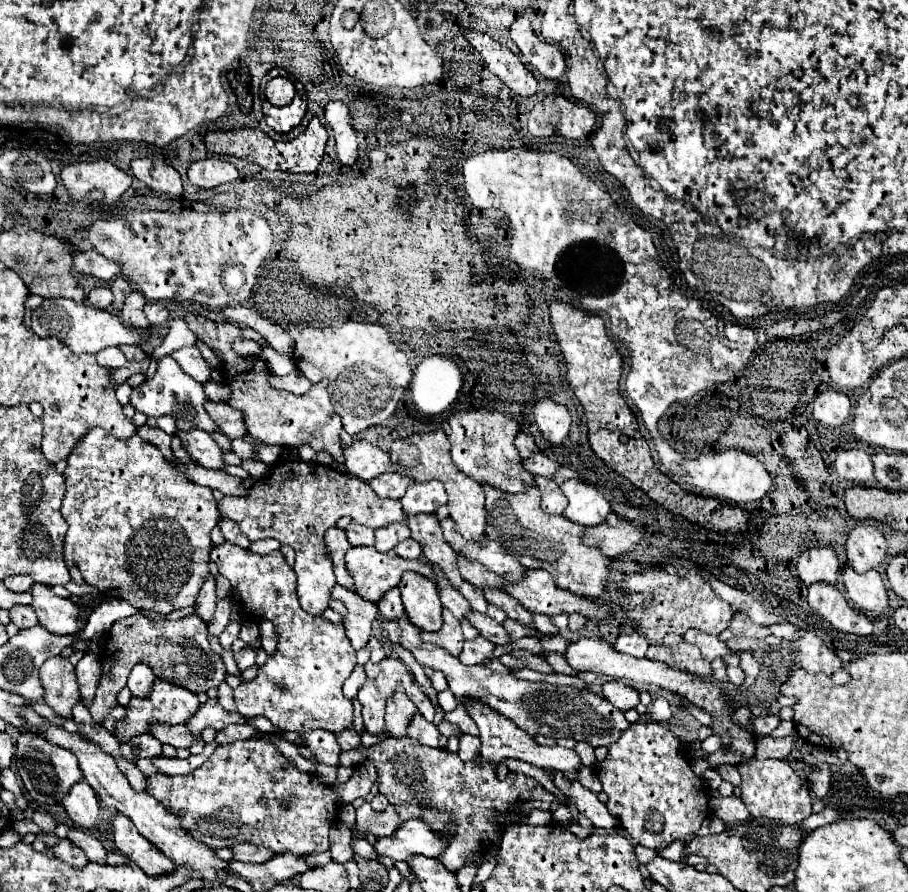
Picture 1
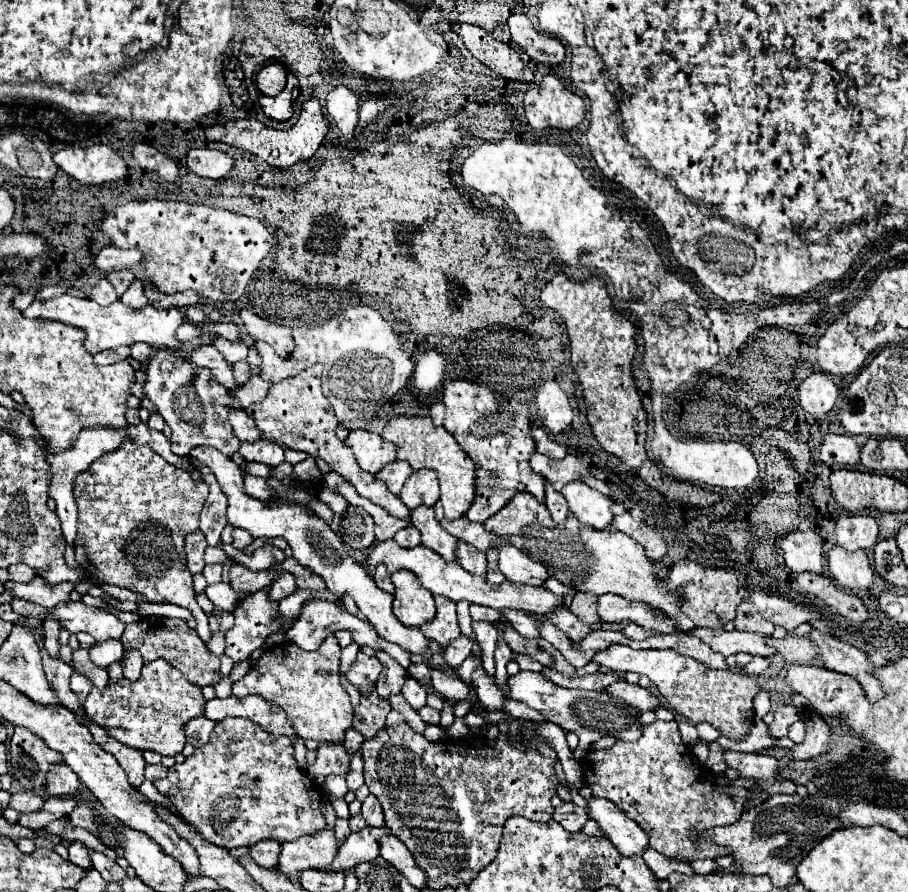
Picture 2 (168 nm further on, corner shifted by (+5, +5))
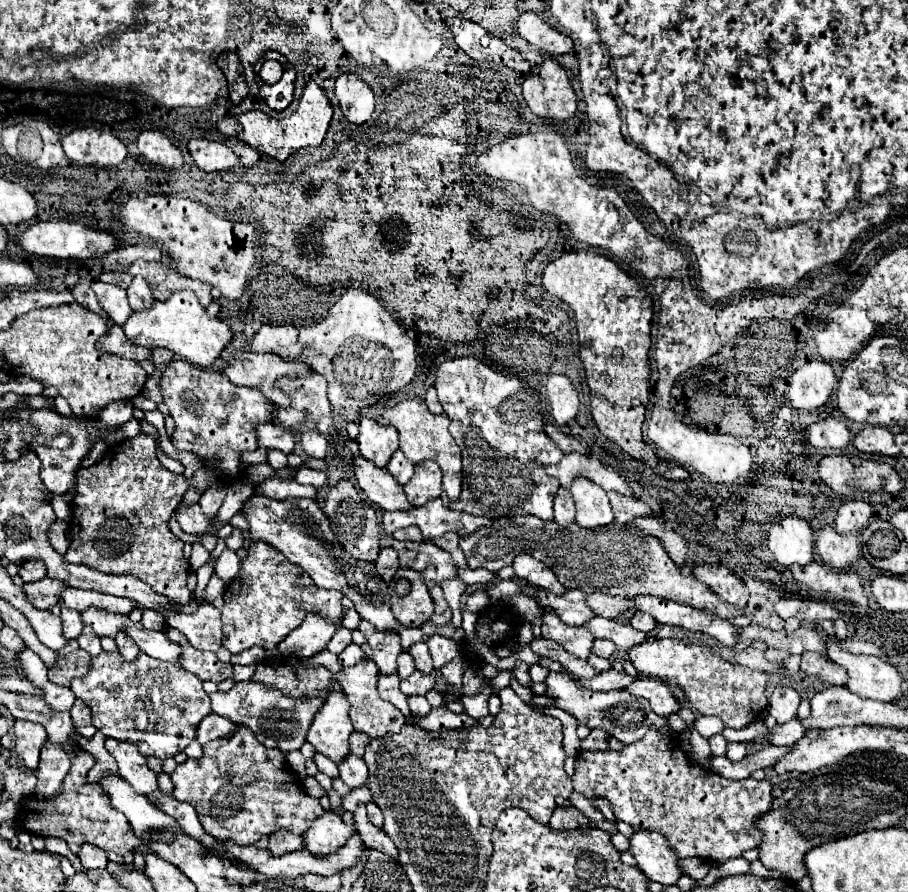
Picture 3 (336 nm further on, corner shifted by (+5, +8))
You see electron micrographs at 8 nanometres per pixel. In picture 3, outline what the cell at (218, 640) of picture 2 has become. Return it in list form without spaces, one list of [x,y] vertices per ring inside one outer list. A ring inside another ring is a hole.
[[[202,604],[192,614],[176,614],[164,606],[156,606],[166,618],[166,624],[180,630],[194,648],[218,652],[222,648],[222,628],[220,628],[220,612],[212,604]]]

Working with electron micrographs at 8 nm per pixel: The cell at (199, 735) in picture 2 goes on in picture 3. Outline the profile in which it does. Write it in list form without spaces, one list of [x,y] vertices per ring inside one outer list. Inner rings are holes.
[[[208,714],[196,728],[196,740],[204,746],[208,740],[228,736],[228,732],[232,732],[232,728],[234,728],[234,722],[230,722],[228,718],[218,716],[218,714]]]

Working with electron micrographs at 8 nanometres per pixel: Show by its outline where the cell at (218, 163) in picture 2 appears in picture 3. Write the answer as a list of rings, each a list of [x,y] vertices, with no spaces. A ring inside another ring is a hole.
[[[194,138],[188,142],[188,150],[190,150],[196,166],[204,172],[227,171],[238,164],[236,154],[222,142]]]

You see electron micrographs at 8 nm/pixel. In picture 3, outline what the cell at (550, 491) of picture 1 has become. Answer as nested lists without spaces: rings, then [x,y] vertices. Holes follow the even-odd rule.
[[[560,488],[554,498],[554,520],[560,526],[568,526],[570,522],[574,522],[574,514],[576,514],[576,508],[572,504],[570,492],[566,488]]]

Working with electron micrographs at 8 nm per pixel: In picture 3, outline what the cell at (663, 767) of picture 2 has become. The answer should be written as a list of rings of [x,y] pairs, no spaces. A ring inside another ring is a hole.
[[[650,728],[646,736],[636,742],[624,746],[620,752],[614,750],[582,750],[576,758],[576,774],[572,778],[574,790],[584,794],[586,798],[604,796],[614,810],[614,816],[632,828],[644,828],[660,832],[678,858],[698,856],[710,862],[726,862],[730,858],[738,858],[744,850],[756,848],[760,844],[762,834],[752,828],[752,822],[770,810],[772,804],[772,784],[768,780],[726,780],[722,776],[714,776],[710,770],[696,766],[690,762],[690,756],[682,752],[672,736],[662,734],[658,728]]]

